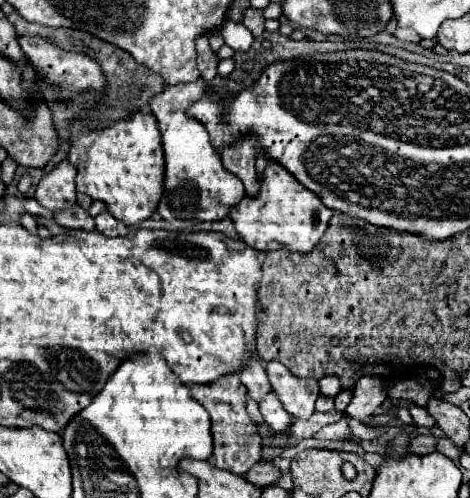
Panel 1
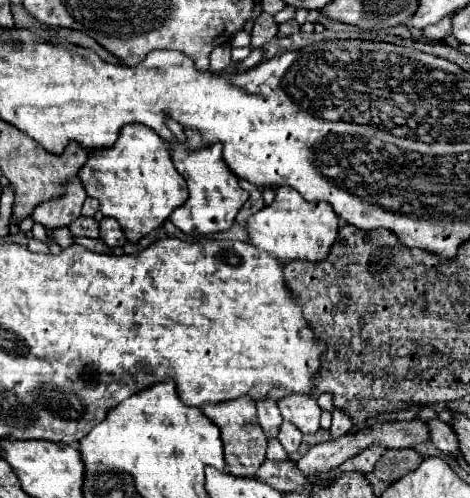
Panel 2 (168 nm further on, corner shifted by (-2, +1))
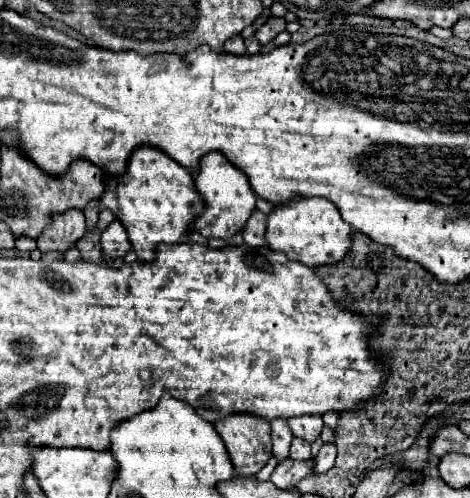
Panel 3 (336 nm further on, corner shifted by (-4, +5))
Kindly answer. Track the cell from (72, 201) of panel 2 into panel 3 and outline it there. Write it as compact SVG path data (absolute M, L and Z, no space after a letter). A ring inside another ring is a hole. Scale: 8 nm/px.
M71 208L61 214L53 214L51 224L45 226L41 236L37 238L37 248L41 252L49 252L49 250L63 252L63 250L75 246L75 240L79 240L79 236L83 236L85 228L87 226L85 226L83 212L77 208Z

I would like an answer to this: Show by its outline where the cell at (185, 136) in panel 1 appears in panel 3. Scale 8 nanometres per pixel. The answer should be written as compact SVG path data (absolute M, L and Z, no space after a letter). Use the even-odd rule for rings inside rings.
M209 152L199 160L199 166L191 170L191 176L195 180L195 188L203 198L203 212L195 218L191 224L201 236L205 238L229 238L235 232L239 232L249 214L255 208L255 192L247 184L247 176L239 172L221 152Z

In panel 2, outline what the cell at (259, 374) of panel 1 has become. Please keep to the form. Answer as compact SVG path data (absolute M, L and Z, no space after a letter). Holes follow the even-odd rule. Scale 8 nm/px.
M261 400L261 402L257 402L257 414L259 414L259 424L261 424L265 436L277 438L279 428L283 424L283 418L281 418L277 404L271 400Z

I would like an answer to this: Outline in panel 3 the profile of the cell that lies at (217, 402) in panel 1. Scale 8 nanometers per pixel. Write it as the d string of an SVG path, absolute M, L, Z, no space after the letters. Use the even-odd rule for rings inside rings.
M231 414L215 422L237 476L255 476L271 456L271 426L255 414Z

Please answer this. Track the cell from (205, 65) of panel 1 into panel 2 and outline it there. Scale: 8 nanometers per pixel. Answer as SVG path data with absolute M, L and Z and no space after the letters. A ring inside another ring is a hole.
M231 44L217 46L211 54L211 68L213 72L223 72L225 68L231 66Z

